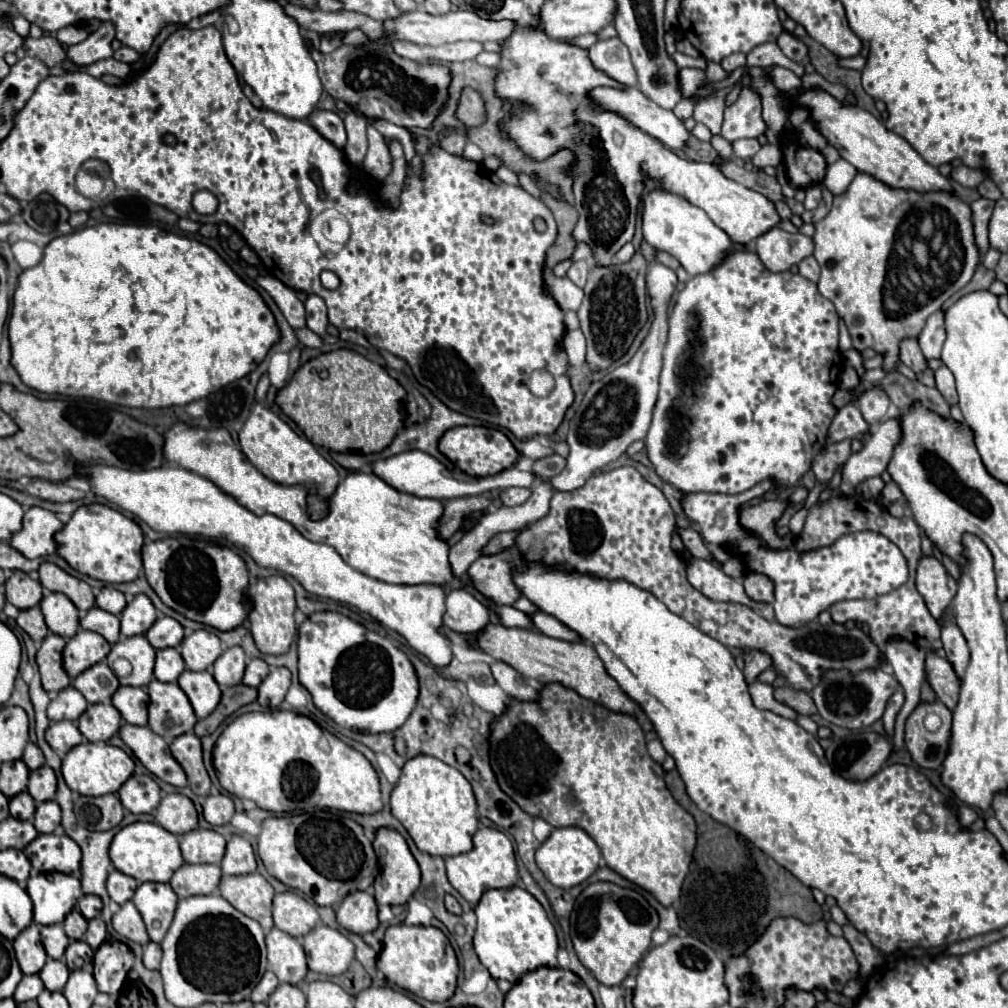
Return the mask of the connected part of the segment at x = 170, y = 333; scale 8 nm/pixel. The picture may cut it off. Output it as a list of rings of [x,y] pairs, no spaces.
[[[101,223],[93,227],[77,229],[69,235],[61,235],[53,239],[45,247],[43,261],[37,267],[25,269],[19,277],[19,285],[13,295],[13,311],[9,319],[9,341],[11,341],[11,363],[17,369],[21,381],[37,389],[41,393],[57,393],[71,397],[91,397],[113,405],[123,407],[143,407],[143,409],[159,409],[173,405],[187,405],[191,401],[203,399],[213,391],[243,379],[265,359],[269,349],[279,343],[279,327],[275,315],[263,297],[249,287],[241,277],[233,273],[233,269],[205,243],[197,239],[189,239],[183,235],[175,235],[157,225],[117,225],[117,223]]]

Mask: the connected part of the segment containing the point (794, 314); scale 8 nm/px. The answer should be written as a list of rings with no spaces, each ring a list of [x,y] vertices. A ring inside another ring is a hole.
[[[733,249],[711,271],[691,277],[685,283],[683,291],[677,295],[675,307],[669,315],[669,339],[663,351],[659,397],[657,397],[657,403],[653,409],[653,421],[645,439],[647,457],[655,473],[685,495],[689,493],[743,493],[765,479],[769,479],[779,491],[787,487],[795,487],[799,479],[811,469],[811,461],[815,459],[819,449],[825,445],[827,429],[831,425],[831,419],[837,413],[837,409],[831,405],[831,395],[837,389],[835,385],[837,375],[839,375],[839,369],[843,367],[841,353],[839,353],[837,321],[839,321],[839,315],[835,307],[817,291],[817,283],[801,275],[793,275],[791,271],[771,273],[769,269],[765,269],[757,253],[751,249]]]

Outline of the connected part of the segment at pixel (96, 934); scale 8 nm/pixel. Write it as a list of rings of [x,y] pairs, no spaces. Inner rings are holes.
[[[97,917],[97,919],[91,919],[89,921],[89,927],[87,927],[87,933],[85,933],[85,941],[91,945],[91,949],[97,949],[103,941],[105,941],[105,923]]]

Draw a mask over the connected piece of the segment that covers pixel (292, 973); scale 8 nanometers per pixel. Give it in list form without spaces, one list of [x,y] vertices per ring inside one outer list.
[[[273,927],[265,935],[265,945],[267,945],[269,967],[277,975],[279,983],[295,985],[305,977],[307,973],[305,951],[295,937]]]

